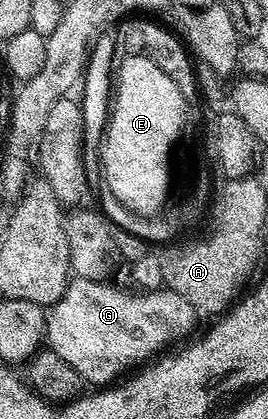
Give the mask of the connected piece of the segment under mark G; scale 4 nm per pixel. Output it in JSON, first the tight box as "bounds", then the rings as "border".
{"bounds":[46,278,197,385],"border":[[[72,278],[59,302],[52,303],[46,312],[46,346],[73,365],[87,385],[112,384],[128,369],[144,364],[171,345],[166,343],[182,340],[182,335],[193,330],[197,322],[193,305],[181,293],[160,289],[130,295],[109,284],[98,279]]]}

